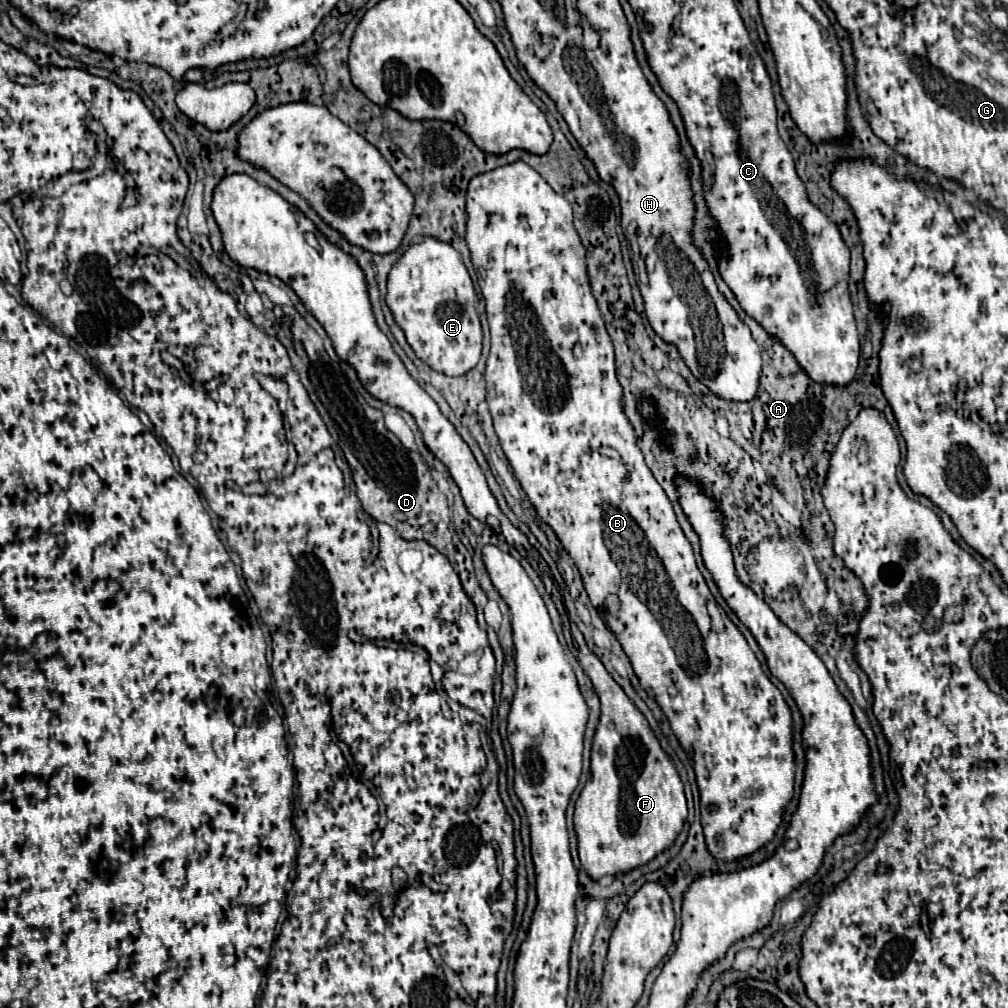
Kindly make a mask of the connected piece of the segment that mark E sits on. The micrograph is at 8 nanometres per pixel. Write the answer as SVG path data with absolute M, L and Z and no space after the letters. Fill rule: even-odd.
M425 238L419 244L413 244L401 260L391 268L389 280L387 280L387 306L391 308L395 322L401 326L401 330L407 336L409 346L421 358L425 364L429 364L433 370L447 374L447 376L463 376L481 358L481 322L477 314L477 296L471 282L471 276L461 260L461 254L451 246L435 238Z

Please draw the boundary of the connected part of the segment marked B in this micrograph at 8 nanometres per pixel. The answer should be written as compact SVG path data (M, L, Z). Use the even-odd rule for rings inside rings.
M515 162L509 166L495 168L491 172L479 174L469 182L467 190L467 234L465 242L467 248L471 250L471 260L481 286L481 292L487 302L487 320L491 328L491 352L487 358L487 404L489 412L493 416L493 426L499 436L501 448L507 456L507 460L513 466L513 472L529 496L531 504L535 506L537 514L555 530L557 538L561 540L563 548L569 552L573 558L575 566L579 568L579 574L583 578L583 586L591 598L593 606L603 606L605 598L609 594L617 594L621 600L619 614L611 620L611 628L623 646L627 658L631 660L631 666L643 686L643 690L661 706L665 716L669 718L671 730L675 732L677 740L681 742L683 750L691 754L691 762L695 768L697 776L697 786L700 792L700 813L703 822L703 832L705 832L705 842L707 850L719 858L719 860L735 860L741 856L749 856L753 850L765 846L767 842L773 840L775 830L781 822L781 812L783 806L791 800L793 794L793 776L795 776L795 764L793 764L793 750L791 750L791 712L789 706L785 704L781 692L771 684L767 674L763 672L757 656L749 648L745 636L739 632L739 628L733 622L725 622L725 628L721 632L711 632L711 618L707 614L705 600L710 600L712 594L705 584L703 574L699 572L693 556L693 548L689 540L685 538L673 506L665 494L665 490L659 486L659 482L653 478L651 470L647 468L641 450L637 448L637 436L627 422L623 410L621 410L621 386L615 376L615 360L613 360L613 344L609 340L609 334L605 330L605 322L601 318L601 312L597 308L597 302L591 294L589 282L587 282L587 272L585 272L585 248L579 240L579 234L573 226L573 214L571 214L571 204L553 192L553 188L525 162ZM569 324L569 330L563 326ZM575 344L581 344L581 358L573 356Z

